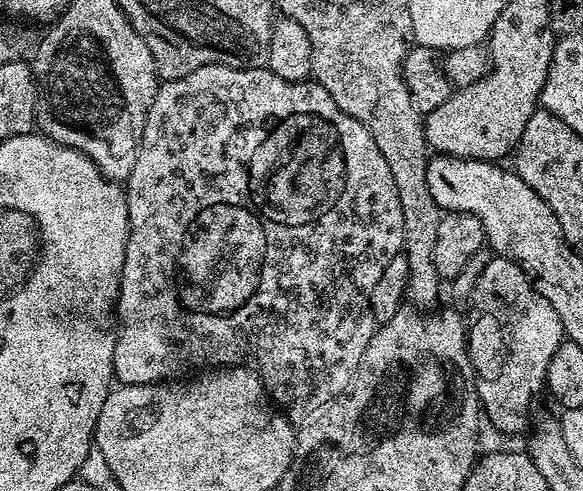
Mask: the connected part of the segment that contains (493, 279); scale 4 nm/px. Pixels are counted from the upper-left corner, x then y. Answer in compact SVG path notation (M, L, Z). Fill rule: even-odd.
M495 256L494 261L484 267L484 275L480 275L472 294L473 305L474 322L471 320L468 325L468 344L470 362L478 383L481 412L485 420L487 417L500 432L525 434L530 404L538 392L547 388L546 372L564 340L560 315L556 315L552 303L548 303L548 299L544 299L544 295L534 289L530 278L517 263L500 256Z

